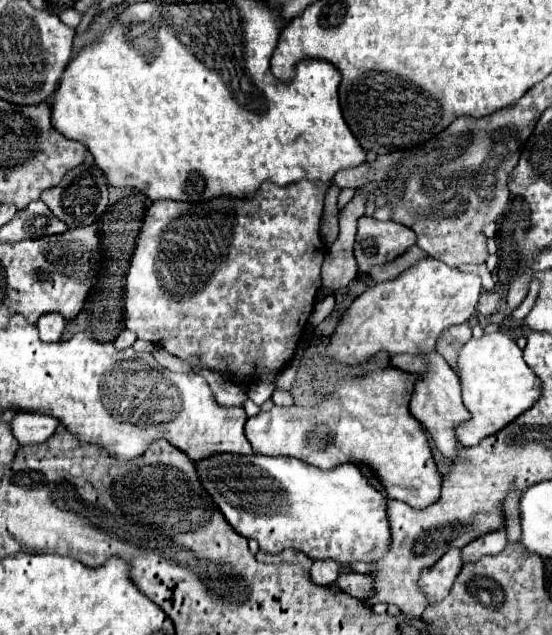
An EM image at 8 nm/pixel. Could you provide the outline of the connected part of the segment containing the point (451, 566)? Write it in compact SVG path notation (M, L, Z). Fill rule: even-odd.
M453 548L443 558L439 558L431 568L425 568L419 578L419 588L427 596L429 604L437 604L451 592L457 572L461 570L461 550Z

